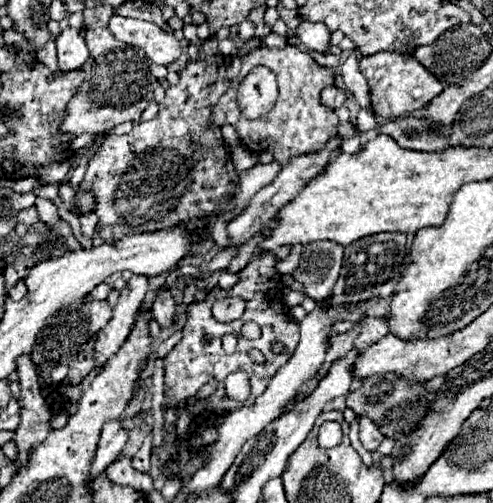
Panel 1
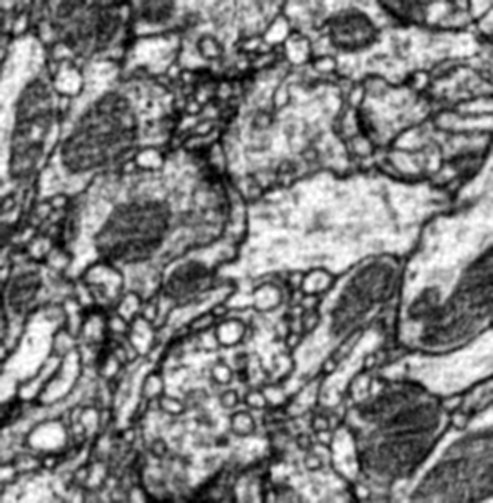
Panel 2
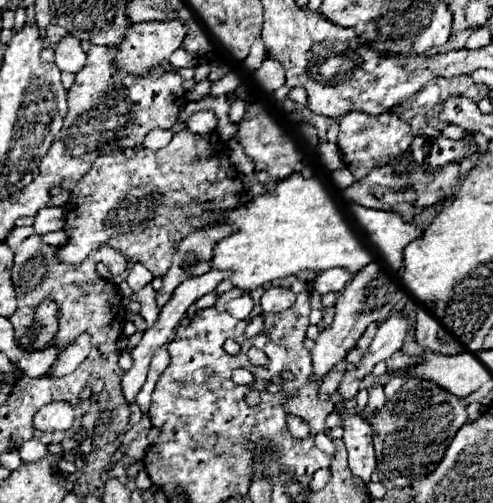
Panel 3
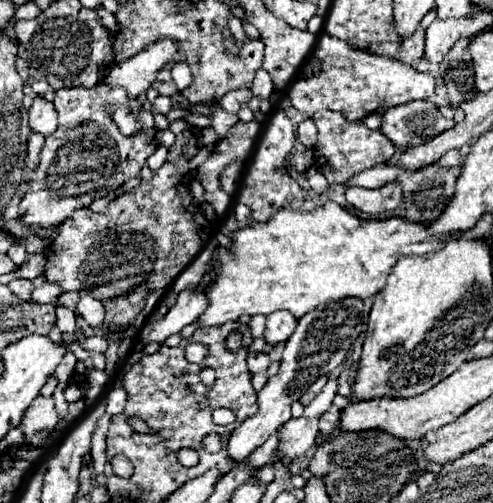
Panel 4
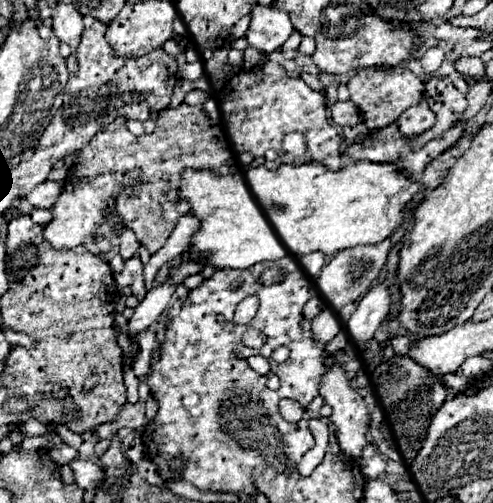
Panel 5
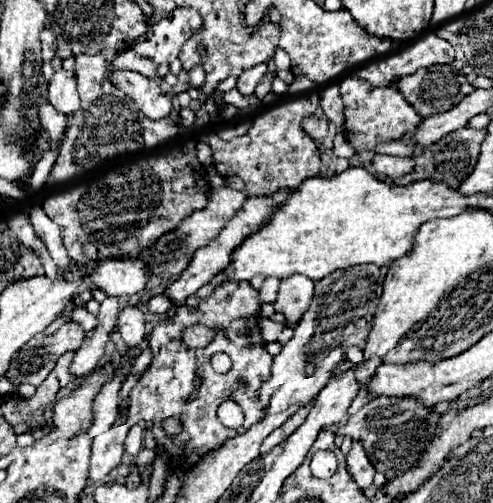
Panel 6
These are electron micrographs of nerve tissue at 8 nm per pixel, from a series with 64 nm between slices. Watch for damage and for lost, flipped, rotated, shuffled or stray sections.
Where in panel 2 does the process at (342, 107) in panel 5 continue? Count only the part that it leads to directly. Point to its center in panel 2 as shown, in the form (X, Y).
(351, 127)

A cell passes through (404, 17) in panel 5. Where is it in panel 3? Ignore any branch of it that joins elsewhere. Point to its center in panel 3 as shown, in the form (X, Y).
(394, 2)

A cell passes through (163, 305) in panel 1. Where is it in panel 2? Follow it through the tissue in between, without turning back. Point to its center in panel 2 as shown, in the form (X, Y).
(142, 335)

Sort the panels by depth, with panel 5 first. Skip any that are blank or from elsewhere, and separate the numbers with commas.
5, 3, 2, 4, 6, 1

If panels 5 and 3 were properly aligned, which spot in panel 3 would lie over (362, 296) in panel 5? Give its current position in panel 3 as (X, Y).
(389, 309)

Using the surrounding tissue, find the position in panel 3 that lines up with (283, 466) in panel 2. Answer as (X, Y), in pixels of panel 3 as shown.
(300, 465)

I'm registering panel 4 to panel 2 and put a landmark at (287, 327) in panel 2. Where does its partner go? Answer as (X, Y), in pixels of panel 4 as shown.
(255, 370)

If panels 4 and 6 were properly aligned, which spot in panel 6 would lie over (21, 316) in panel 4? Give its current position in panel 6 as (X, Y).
(17, 257)

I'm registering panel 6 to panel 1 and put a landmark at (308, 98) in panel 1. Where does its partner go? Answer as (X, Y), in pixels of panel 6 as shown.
(286, 126)

